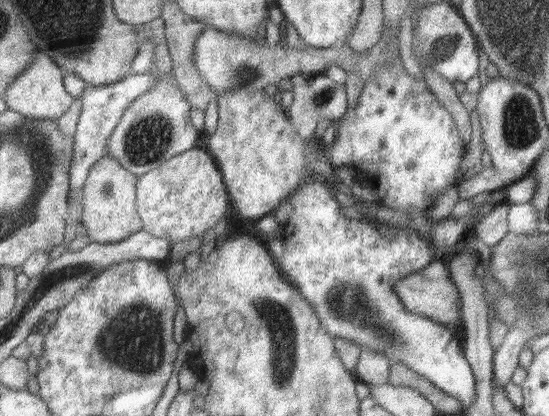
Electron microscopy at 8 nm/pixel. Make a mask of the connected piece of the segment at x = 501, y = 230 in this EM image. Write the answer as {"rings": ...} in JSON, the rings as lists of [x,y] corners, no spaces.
{"rings":[[[503,201],[495,204],[493,210],[486,216],[480,218],[478,223],[472,227],[474,232],[480,240],[489,248],[496,246],[510,228],[508,228],[508,211],[509,205]]]}

